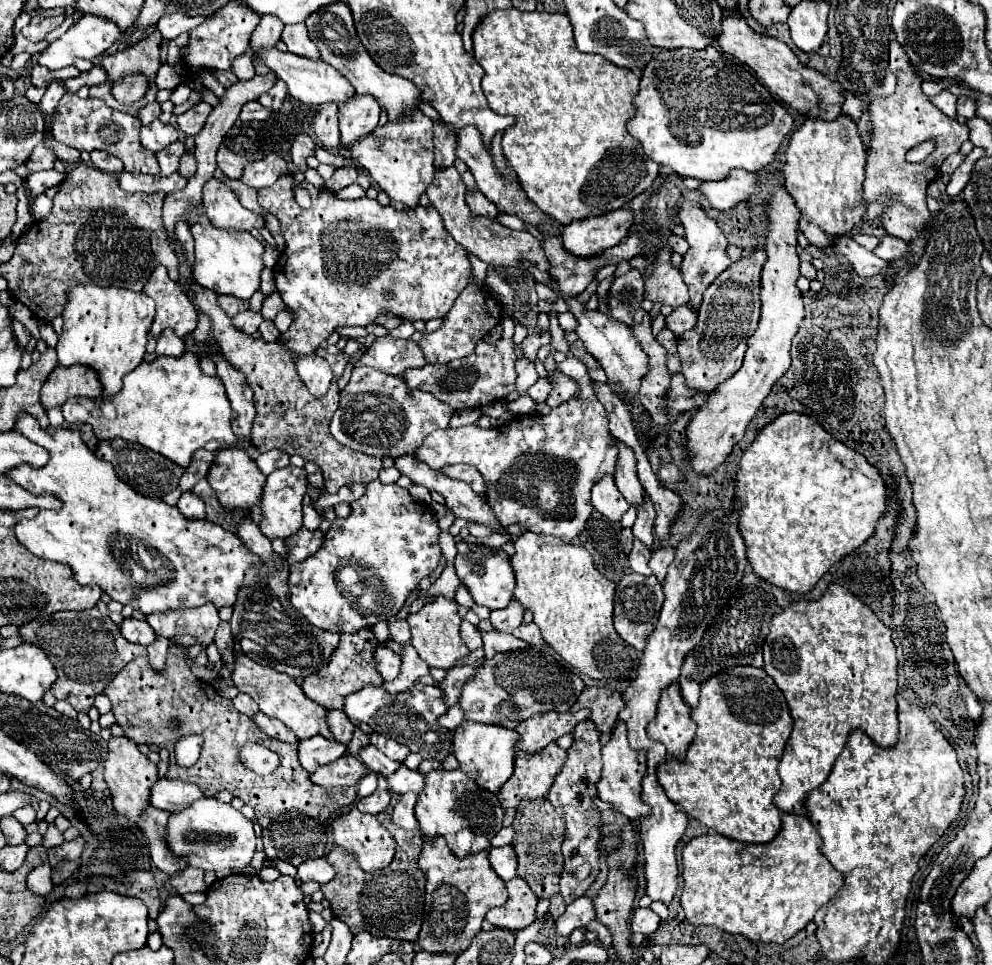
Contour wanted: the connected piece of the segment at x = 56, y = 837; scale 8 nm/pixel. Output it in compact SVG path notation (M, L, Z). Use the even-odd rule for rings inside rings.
M49 823L49 829L47 829L45 837L43 837L43 845L45 845L45 847L57 847L57 845L61 845L61 843L63 843L61 831L55 827L55 823Z

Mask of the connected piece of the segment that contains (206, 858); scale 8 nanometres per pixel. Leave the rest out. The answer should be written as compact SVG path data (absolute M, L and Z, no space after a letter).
M203 797L193 801L187 809L169 815L165 843L169 851L181 857L189 867L199 867L203 871L243 869L243 865L249 865L255 851L255 831L253 823L241 811L215 797Z

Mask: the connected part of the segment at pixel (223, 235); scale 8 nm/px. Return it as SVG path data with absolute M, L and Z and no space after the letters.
M201 217L197 225L191 225L191 235L195 239L195 263L193 263L193 279L215 291L225 295L235 295L239 299L249 299L259 289L259 275L263 271L263 243L257 241L251 233L237 229L219 229L207 217Z

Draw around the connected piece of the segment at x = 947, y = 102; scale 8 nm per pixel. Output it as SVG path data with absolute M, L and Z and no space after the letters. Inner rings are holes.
M941 91L939 95L931 97L931 103L937 105L945 115L949 117L955 117L955 103L957 103L957 97L951 95L949 91Z

